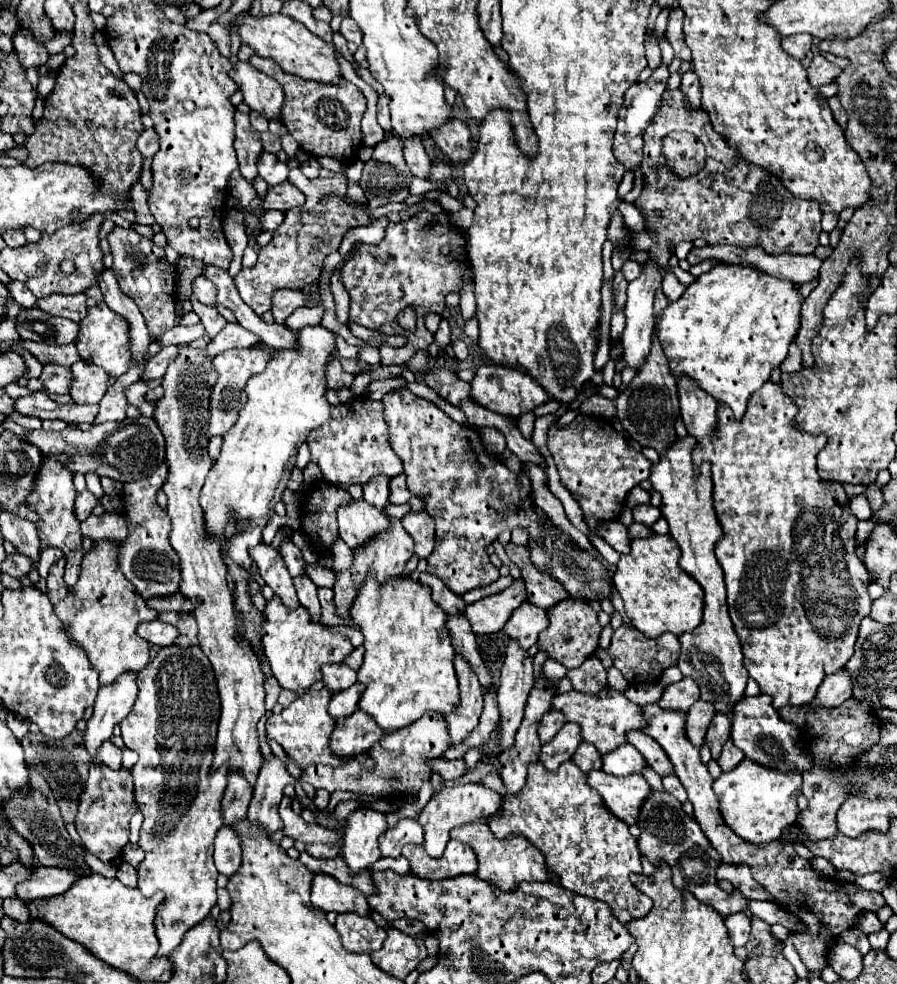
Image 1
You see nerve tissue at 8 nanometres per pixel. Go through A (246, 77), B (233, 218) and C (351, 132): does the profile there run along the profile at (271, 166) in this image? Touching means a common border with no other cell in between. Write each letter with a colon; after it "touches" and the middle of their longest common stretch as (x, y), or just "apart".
A: apart
B: apart
C: apart

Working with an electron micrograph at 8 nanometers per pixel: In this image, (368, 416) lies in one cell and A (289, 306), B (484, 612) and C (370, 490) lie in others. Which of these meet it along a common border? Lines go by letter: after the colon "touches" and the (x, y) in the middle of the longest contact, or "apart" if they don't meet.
A: apart
B: apart
C: touches (374, 476)

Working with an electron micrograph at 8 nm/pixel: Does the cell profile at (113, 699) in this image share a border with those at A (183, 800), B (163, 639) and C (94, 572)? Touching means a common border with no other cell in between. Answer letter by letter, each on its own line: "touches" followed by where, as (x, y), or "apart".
A: touches (134, 701)
B: apart
C: touches (119, 677)

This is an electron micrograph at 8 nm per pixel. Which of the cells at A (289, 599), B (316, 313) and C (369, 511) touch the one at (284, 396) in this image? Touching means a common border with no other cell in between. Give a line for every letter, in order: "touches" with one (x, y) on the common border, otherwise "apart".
A: touches (249, 548)
B: touches (308, 324)
C: apart

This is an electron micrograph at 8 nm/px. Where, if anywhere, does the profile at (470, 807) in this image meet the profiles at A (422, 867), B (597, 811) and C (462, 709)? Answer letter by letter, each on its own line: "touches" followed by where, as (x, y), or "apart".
A: touches (433, 856)
B: touches (499, 810)
C: apart

